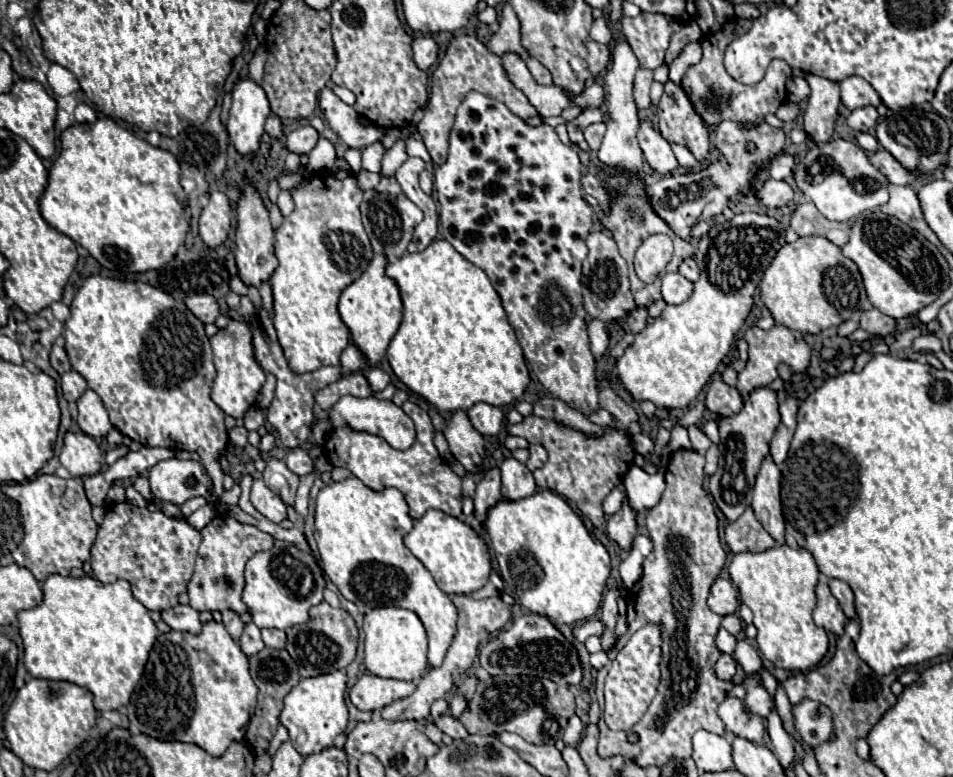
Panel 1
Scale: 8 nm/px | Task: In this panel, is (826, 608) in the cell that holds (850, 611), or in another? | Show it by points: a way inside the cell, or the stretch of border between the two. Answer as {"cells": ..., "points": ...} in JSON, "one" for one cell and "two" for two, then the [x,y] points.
{"cells":"two","points":[[827,579],[829,589],[832,591],[832,594],[836,597],[836,600],[840,603],[841,609],[844,611],[844,614],[847,616],[848,620]]}

